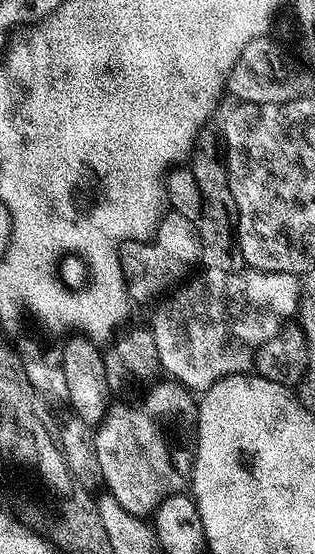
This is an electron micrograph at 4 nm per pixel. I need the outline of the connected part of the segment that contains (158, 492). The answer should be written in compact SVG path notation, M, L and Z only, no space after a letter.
M172 379L154 383L138 404L110 403L100 424L96 425L95 450L99 454L99 470L104 487L127 510L142 518L152 517L167 498L185 492L193 475L193 453L197 447L197 405L194 393Z

